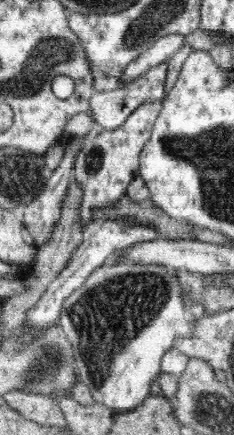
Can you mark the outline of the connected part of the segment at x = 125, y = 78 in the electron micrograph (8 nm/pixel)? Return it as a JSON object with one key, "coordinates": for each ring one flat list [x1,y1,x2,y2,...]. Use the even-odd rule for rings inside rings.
{"coordinates":[[178,33,167,34,159,38,148,50,142,52,138,58,134,58,126,66,124,74,116,80,118,84,117,88,121,88,126,83,132,82,132,80,150,70,152,66,168,61,170,57,177,54,186,44,185,36]]}

